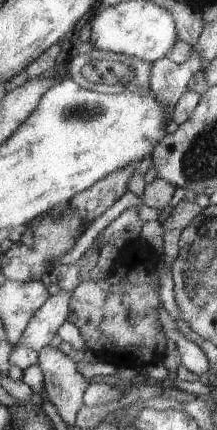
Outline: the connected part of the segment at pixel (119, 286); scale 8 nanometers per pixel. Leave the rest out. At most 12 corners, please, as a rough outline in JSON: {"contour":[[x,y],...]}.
{"contour":[[182,199],[161,253],[119,250],[107,276],[70,294],[67,321],[98,360],[140,370],[163,358],[157,265],[201,211]]}

